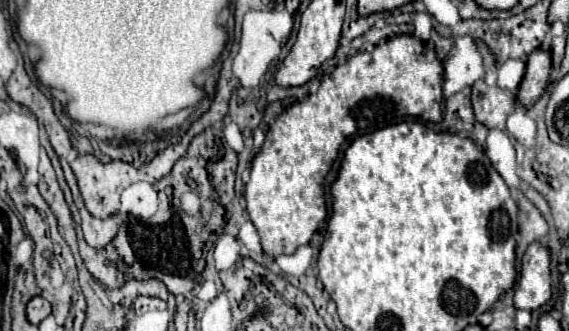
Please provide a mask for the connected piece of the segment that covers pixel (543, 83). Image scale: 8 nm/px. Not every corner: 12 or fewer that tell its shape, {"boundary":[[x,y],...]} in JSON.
{"boundary":[[536,48],[526,62],[518,100],[530,108],[552,74],[548,48]]}

